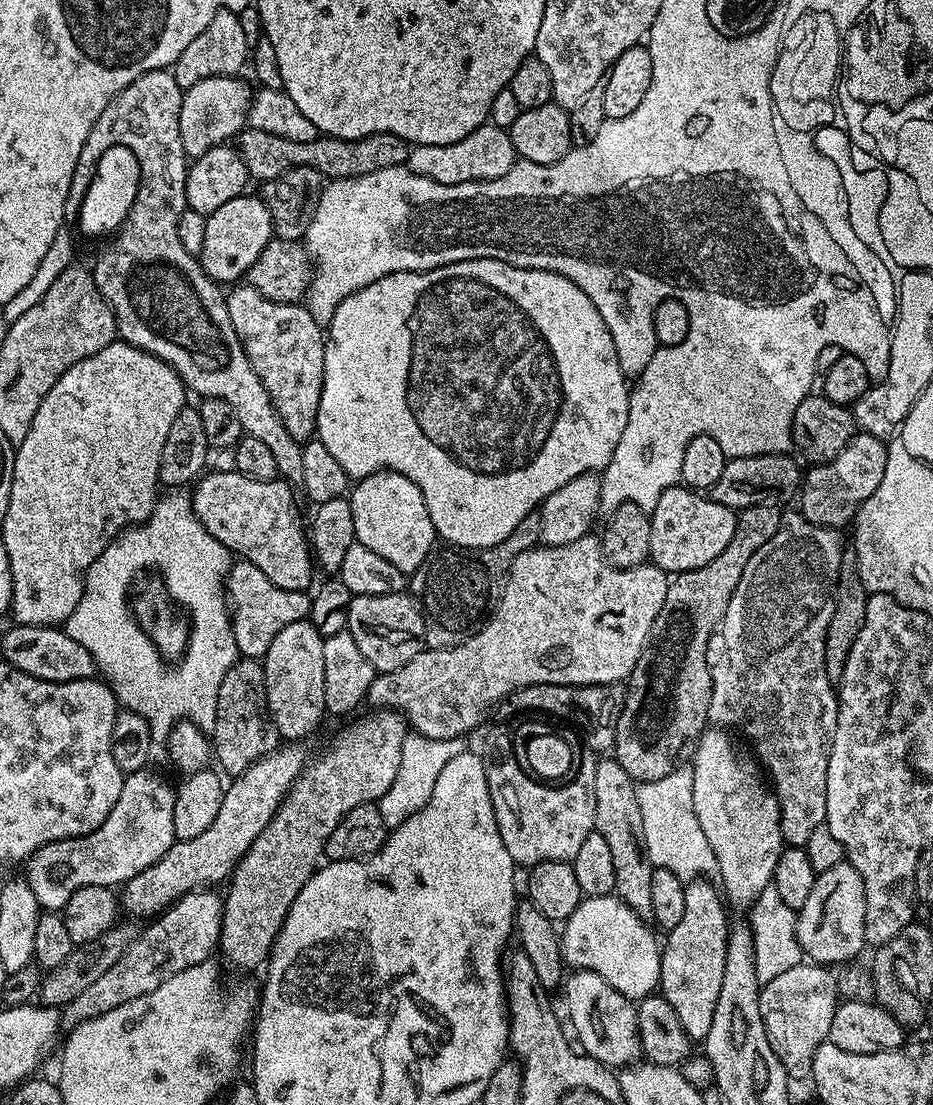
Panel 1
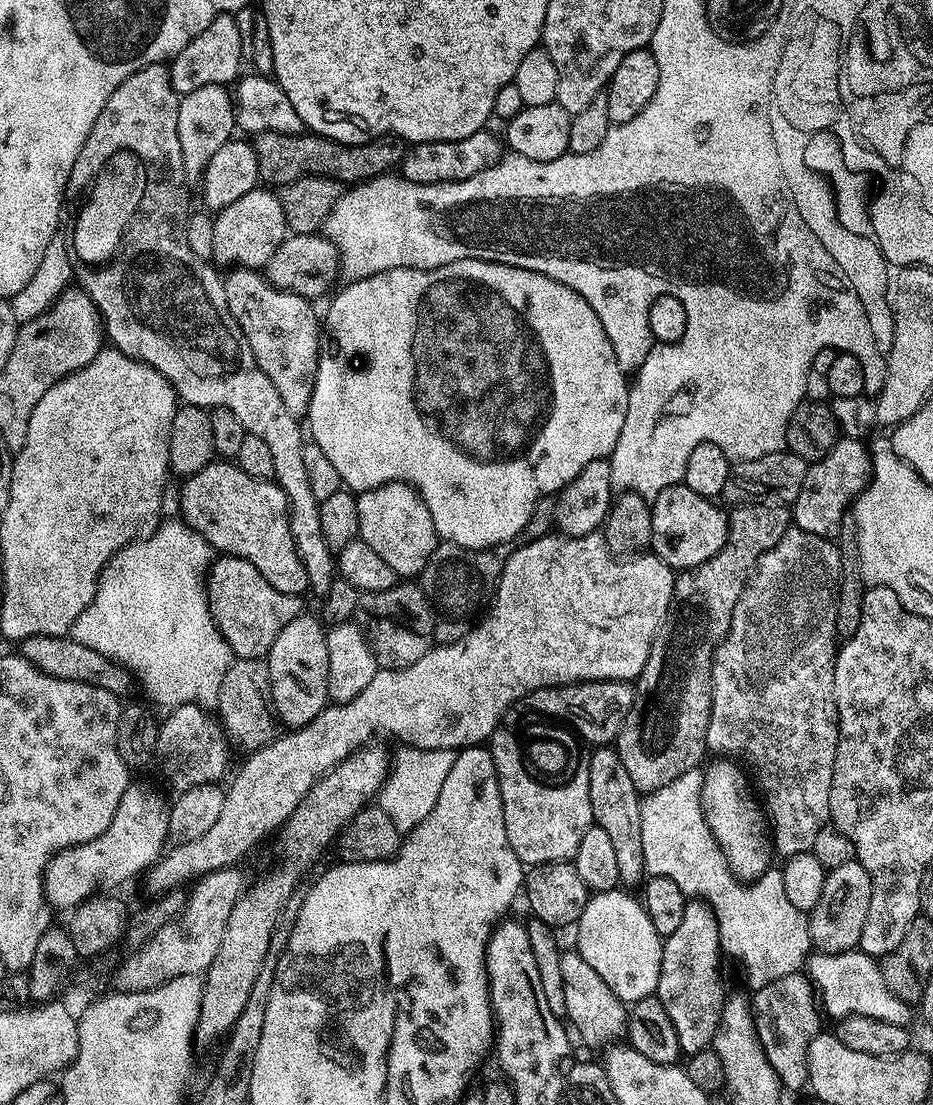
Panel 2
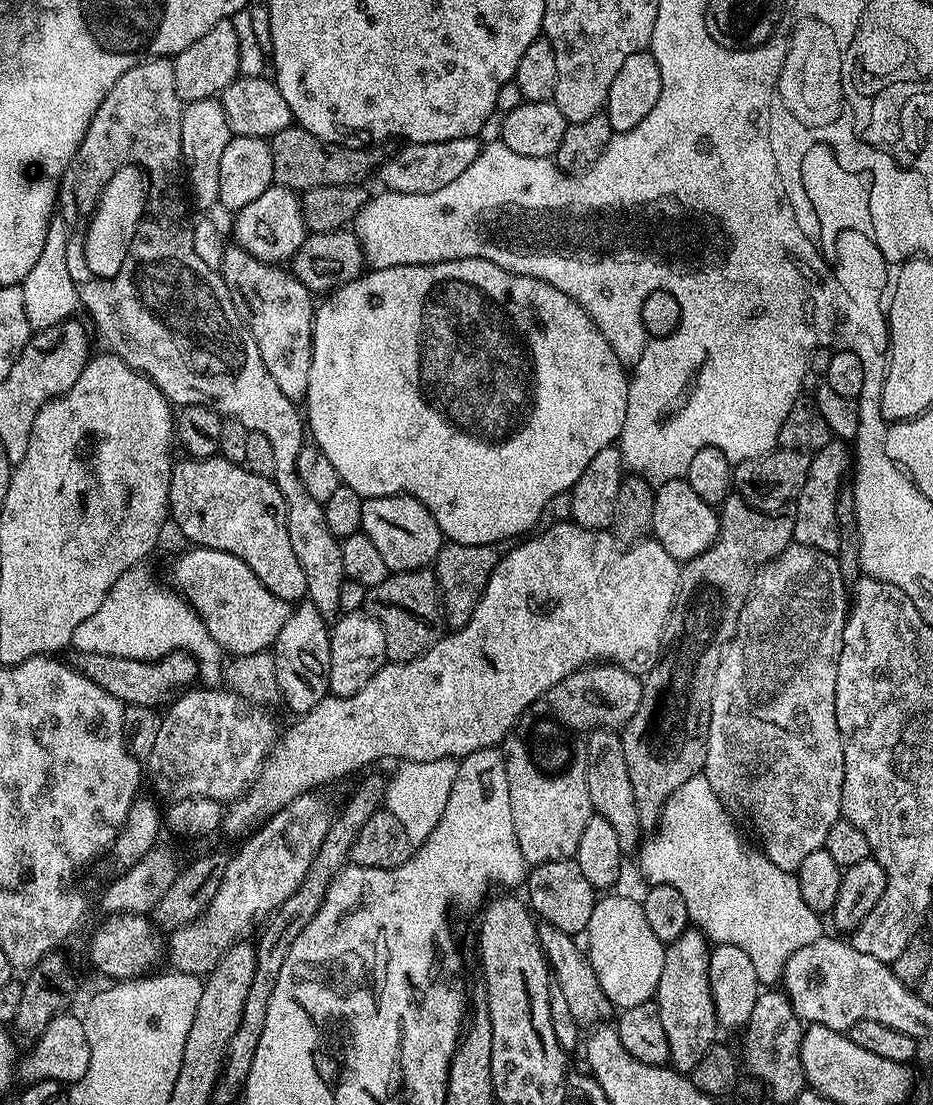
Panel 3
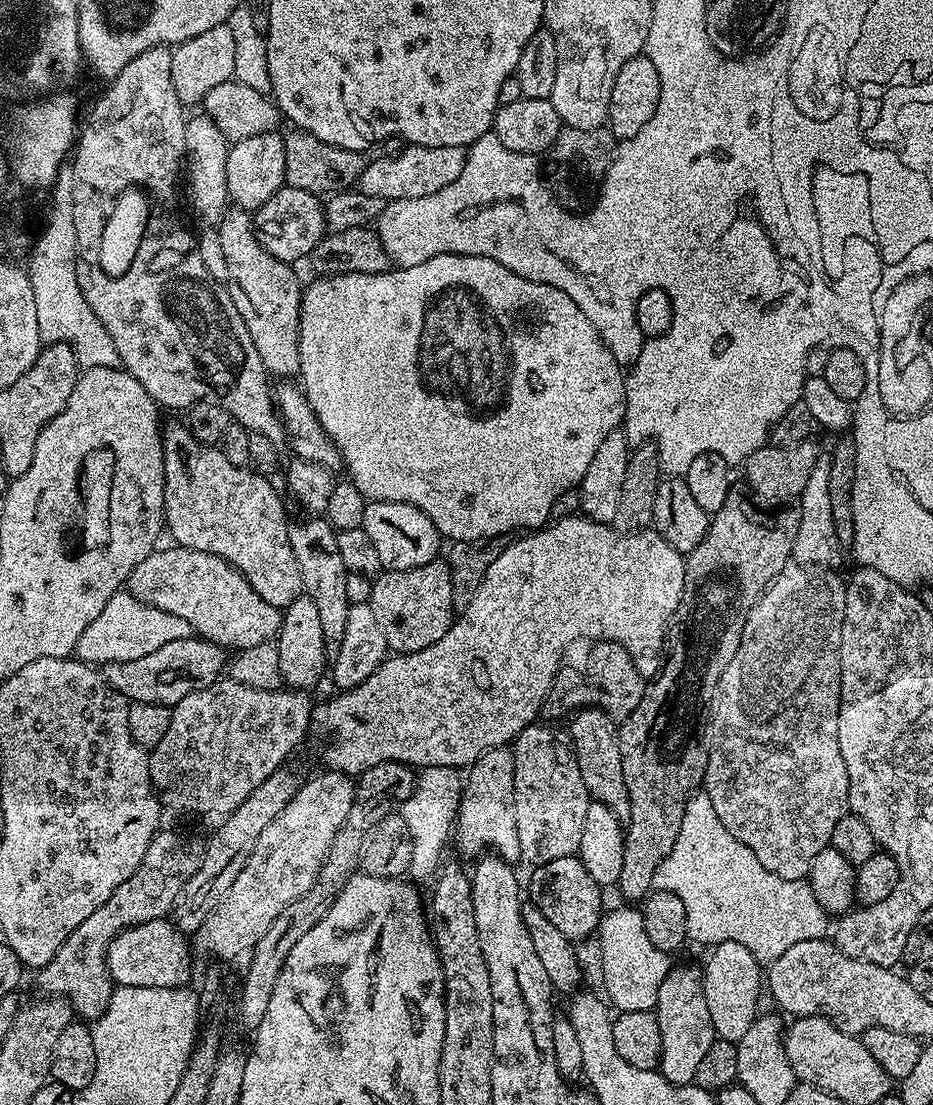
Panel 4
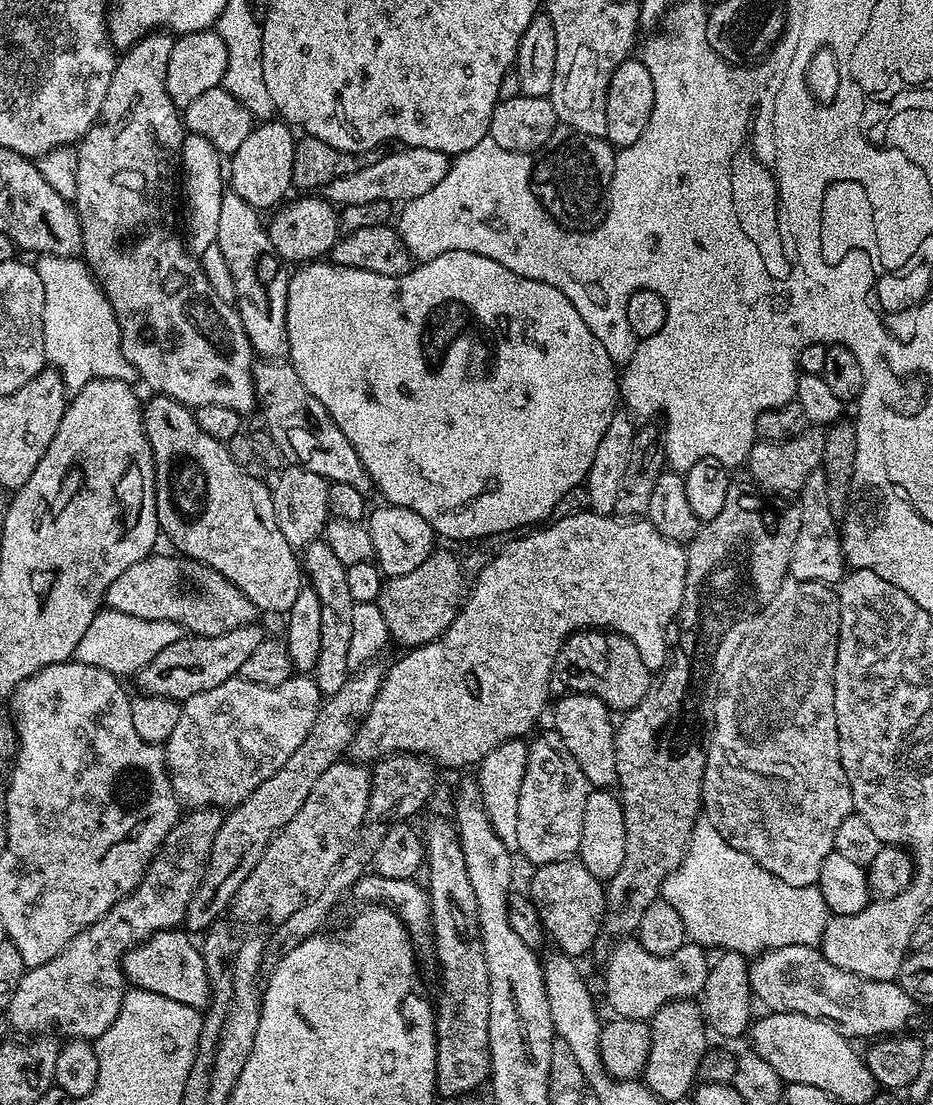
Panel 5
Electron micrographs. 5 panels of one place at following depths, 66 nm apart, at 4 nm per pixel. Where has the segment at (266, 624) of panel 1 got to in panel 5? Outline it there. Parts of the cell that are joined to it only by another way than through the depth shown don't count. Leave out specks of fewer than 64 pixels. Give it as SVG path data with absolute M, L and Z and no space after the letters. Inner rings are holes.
M153 554L142 562L134 562L130 570L110 582L104 604L111 611L130 614L139 620L171 620L197 636L217 636L257 623L258 609L234 582L207 564L171 555Z

